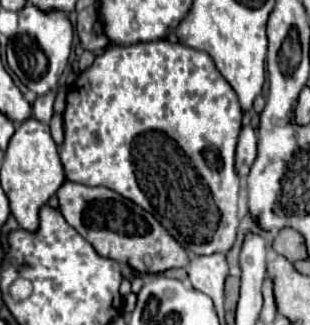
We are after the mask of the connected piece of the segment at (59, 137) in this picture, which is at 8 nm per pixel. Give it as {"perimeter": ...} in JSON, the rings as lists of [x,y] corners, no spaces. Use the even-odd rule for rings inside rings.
{"perimeter":[[[54,114],[49,124],[49,127],[53,140],[58,146],[60,146],[64,140],[62,115]]]}

